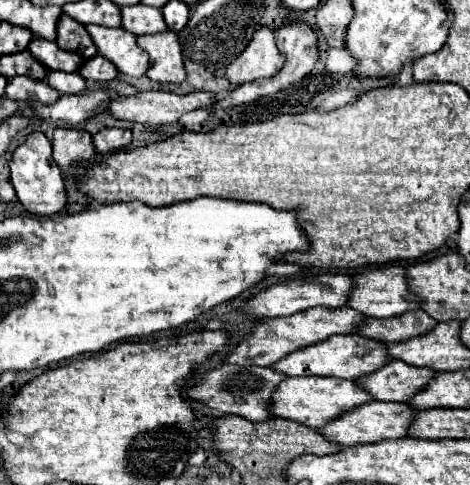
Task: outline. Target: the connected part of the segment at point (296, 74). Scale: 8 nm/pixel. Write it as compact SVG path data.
M290 19L290 21L284 21L282 27L276 31L276 43L278 43L278 49L286 55L286 63L284 67L270 79L258 79L258 81L252 81L252 83L246 83L246 85L240 85L236 87L224 101L216 101L214 103L214 109L228 109L228 107L234 107L234 105L242 105L242 103L250 103L254 99L260 99L260 97L266 97L266 95L274 95L282 89L286 89L288 85L304 79L314 63L318 61L318 37L316 33L312 31L312 27L300 19Z

